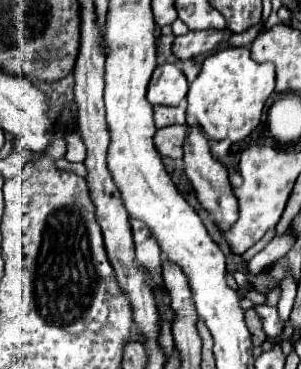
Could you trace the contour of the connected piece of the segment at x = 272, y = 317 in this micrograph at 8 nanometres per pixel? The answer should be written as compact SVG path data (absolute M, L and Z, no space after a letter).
M264 304L256 305L254 309L260 316L262 328L266 335L271 339L279 337L283 332L284 326L279 320L277 308Z

